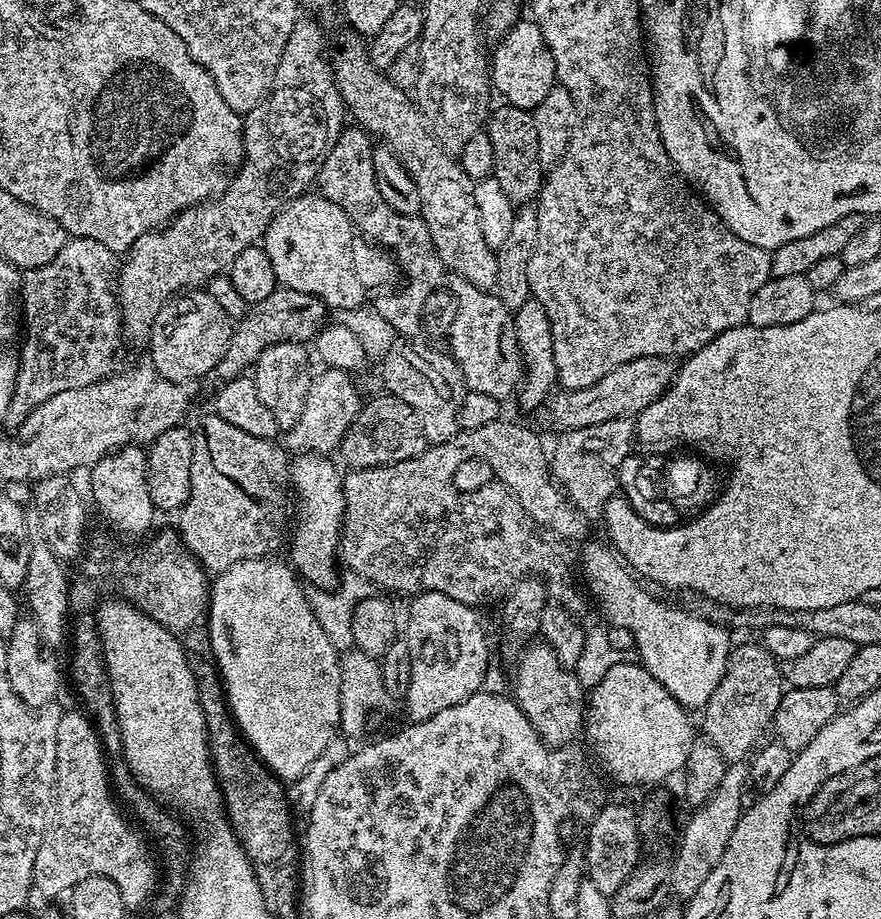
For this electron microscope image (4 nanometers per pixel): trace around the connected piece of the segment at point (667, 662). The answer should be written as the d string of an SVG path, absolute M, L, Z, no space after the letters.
M603 539L587 540L583 541L585 544L580 548L580 556L578 552L578 568L591 599L600 603L605 618L609 620L607 623L617 624L632 635L636 652L640 655L639 663L654 679L662 682L665 690L682 707L686 710L703 709L718 682L722 682L722 674L726 674L728 654L734 647L733 641L728 641L729 629L724 629L723 623L708 620L695 611L675 608L651 596L634 575L633 569Z

